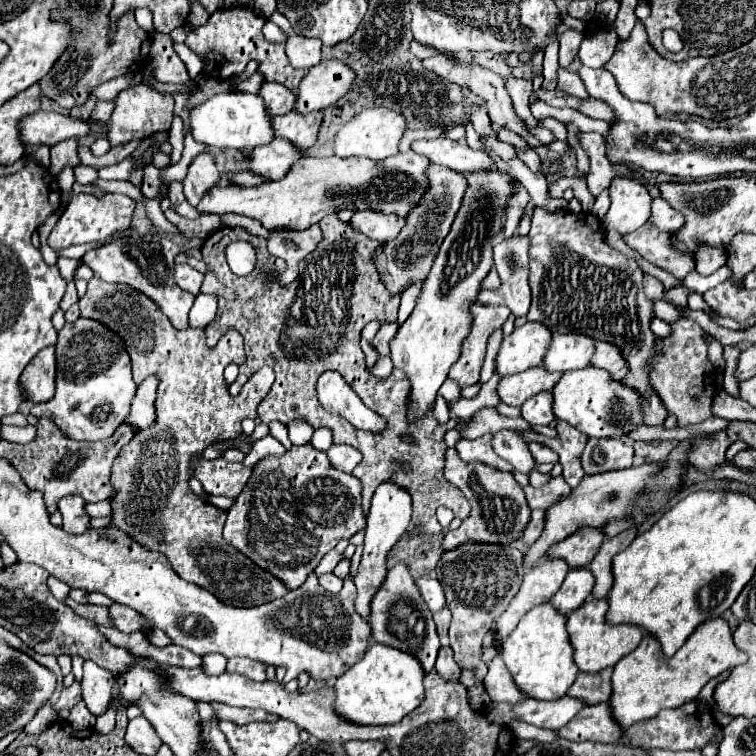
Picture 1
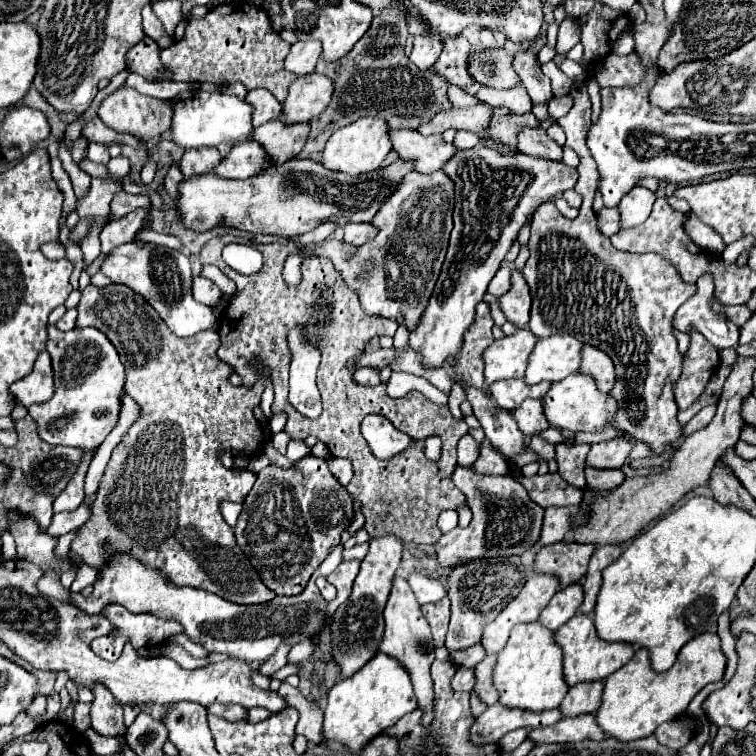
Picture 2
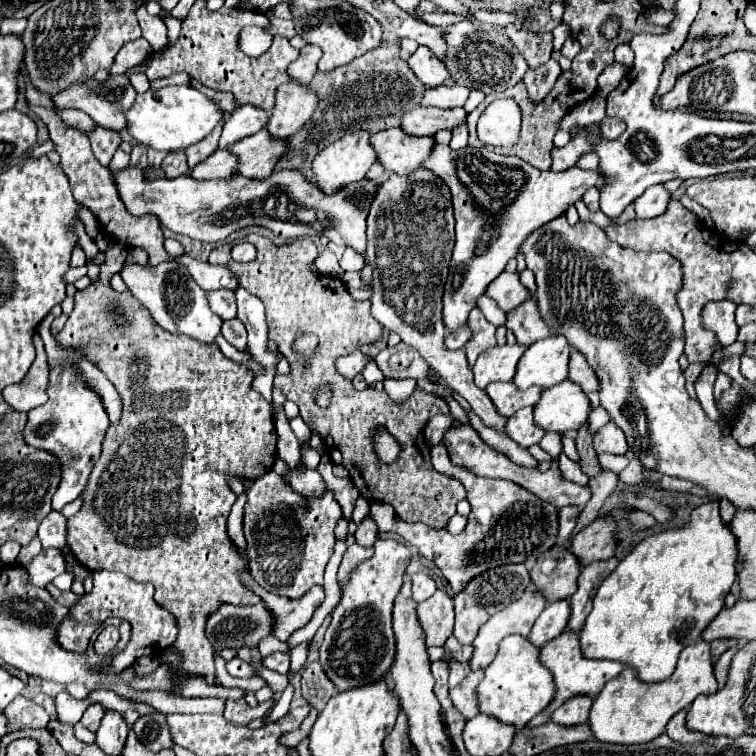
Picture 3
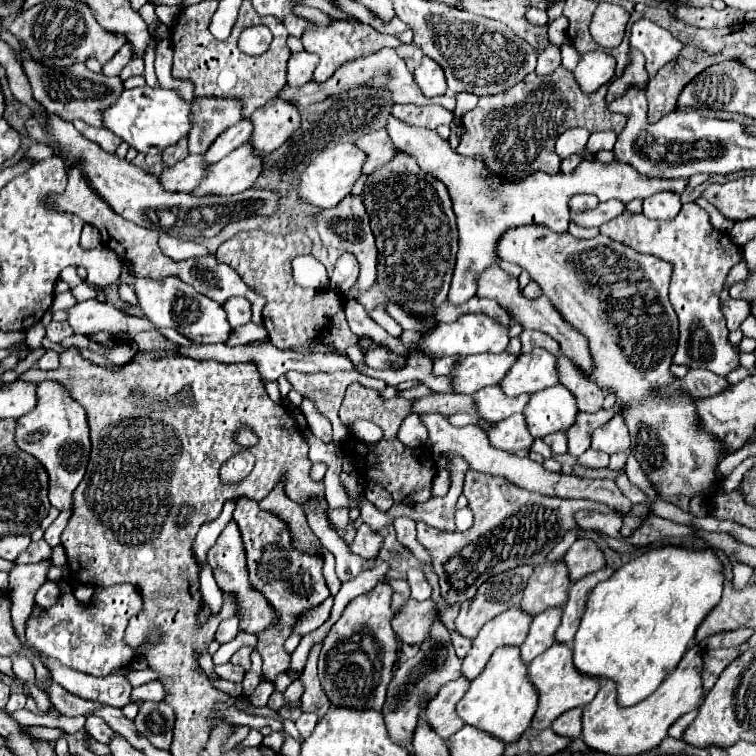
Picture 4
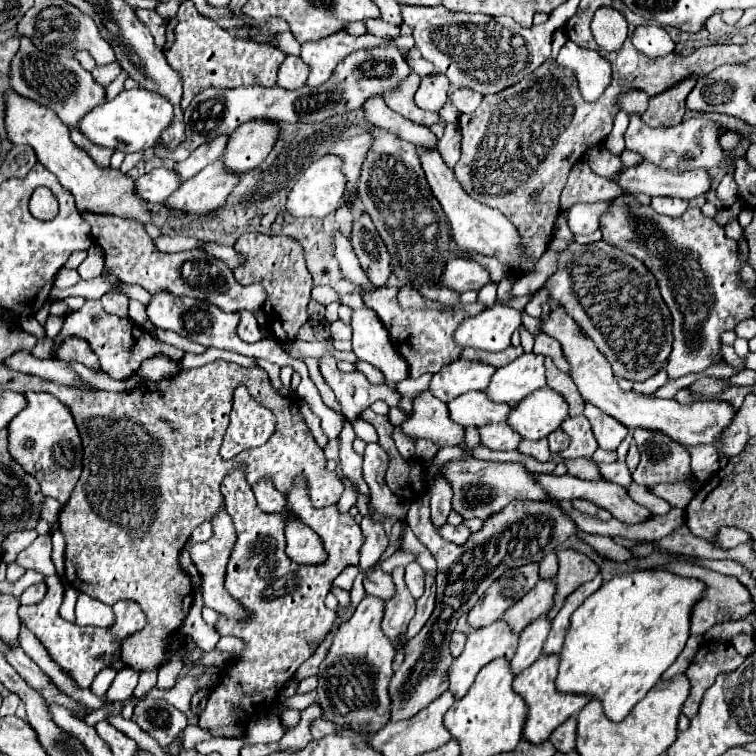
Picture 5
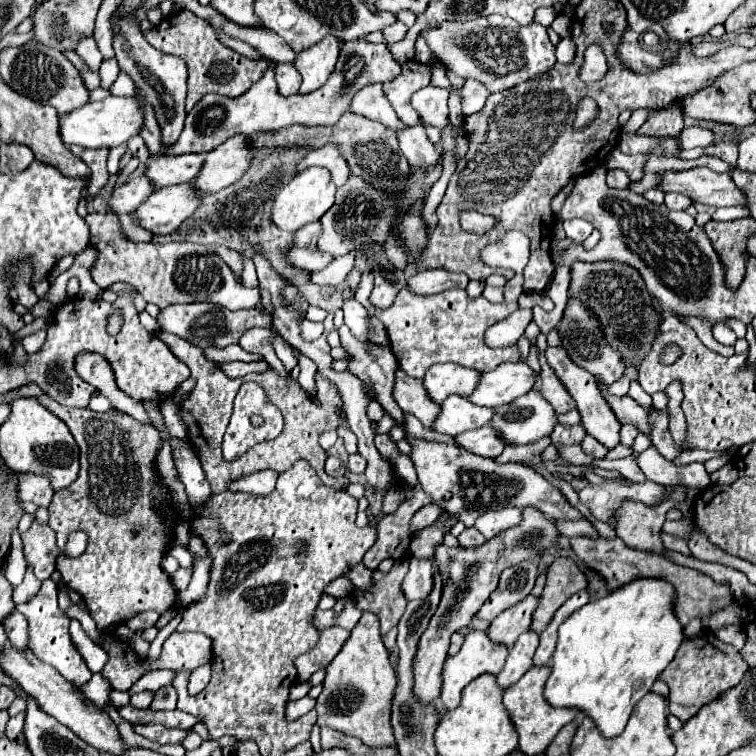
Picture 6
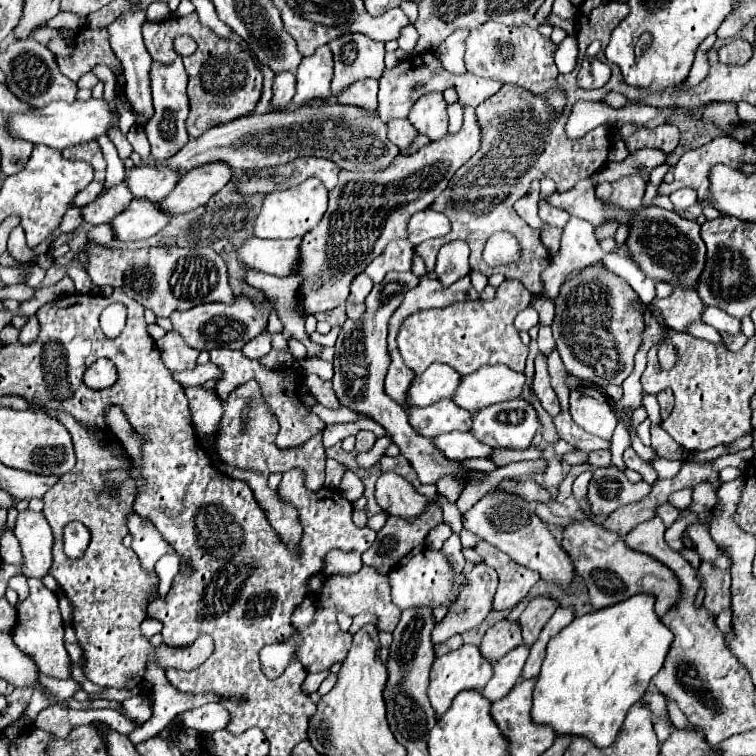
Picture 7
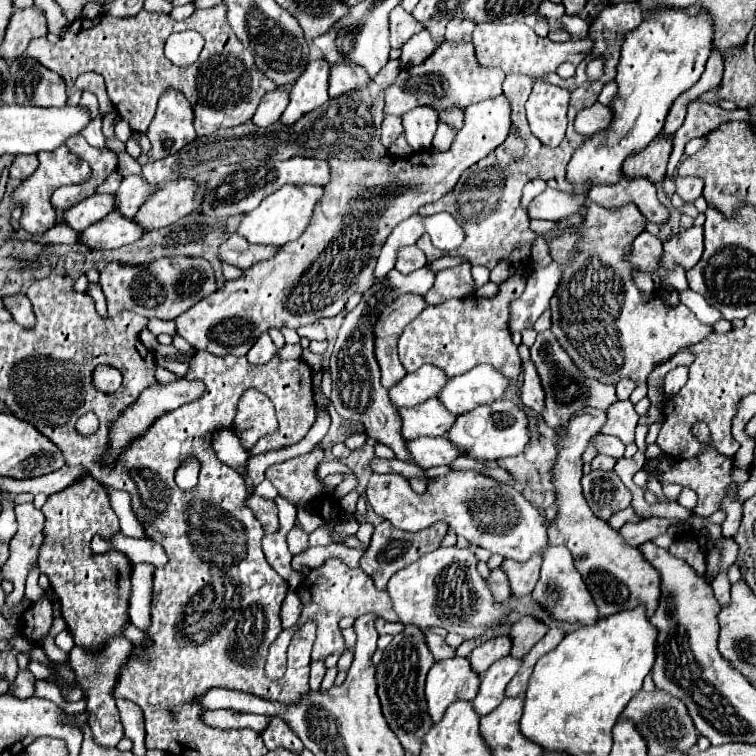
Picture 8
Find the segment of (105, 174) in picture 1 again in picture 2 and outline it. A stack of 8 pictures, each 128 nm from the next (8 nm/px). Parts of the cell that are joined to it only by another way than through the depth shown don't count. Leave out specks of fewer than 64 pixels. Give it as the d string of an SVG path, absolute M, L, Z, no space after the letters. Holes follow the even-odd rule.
M118 156L118 158L112 158L108 162L108 170L112 176L126 176L130 172L130 160L126 156Z

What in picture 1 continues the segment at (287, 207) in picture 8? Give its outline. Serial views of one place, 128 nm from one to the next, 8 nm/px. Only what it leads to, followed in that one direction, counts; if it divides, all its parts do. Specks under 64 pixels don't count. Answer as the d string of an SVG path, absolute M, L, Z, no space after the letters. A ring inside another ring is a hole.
M372 108L372 110L362 110L358 116L354 116L350 122L346 122L340 132L334 136L334 154L340 158L350 158L350 156L364 156L370 160L384 160L392 154L398 152L398 142L404 134L404 116L398 112L392 112L388 108Z

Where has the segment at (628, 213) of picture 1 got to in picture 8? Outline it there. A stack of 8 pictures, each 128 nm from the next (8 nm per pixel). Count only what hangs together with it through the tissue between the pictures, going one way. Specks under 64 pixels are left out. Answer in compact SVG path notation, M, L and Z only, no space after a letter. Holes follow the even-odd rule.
M688 176L688 178L676 178L676 186L678 186L678 194L686 200L686 202L694 202L700 194L702 194L702 188L704 188L704 182L700 178L694 178L694 176Z

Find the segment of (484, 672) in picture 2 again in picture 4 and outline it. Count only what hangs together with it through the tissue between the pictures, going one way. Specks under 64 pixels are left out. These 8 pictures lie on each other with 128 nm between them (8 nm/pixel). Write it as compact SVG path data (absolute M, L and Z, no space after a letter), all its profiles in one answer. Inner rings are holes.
M458 678L454 682L448 682L446 686L440 688L438 696L428 704L426 708L426 722L428 726L442 738L442 740L448 740L452 734L456 734L462 724L460 724L460 718L456 716L454 708L456 704L462 700L462 696L466 694L470 682L464 680L464 678Z

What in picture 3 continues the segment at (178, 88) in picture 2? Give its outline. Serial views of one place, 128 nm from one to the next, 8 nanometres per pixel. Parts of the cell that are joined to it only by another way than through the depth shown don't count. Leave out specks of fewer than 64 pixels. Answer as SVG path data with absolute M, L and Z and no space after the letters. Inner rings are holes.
M142 72L130 74L130 84L134 86L134 90L136 90L138 94L142 94L142 92L146 92L146 90L150 88L150 82L148 82L146 74L142 74Z

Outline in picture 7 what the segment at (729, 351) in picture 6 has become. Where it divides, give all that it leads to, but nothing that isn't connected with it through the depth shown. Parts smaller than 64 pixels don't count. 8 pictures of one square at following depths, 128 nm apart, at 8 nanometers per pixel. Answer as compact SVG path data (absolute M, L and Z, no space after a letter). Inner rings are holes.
M676 286L670 298L656 300L654 306L660 310L666 324L674 330L684 330L690 322L700 320L700 308L704 308L698 294L684 286Z

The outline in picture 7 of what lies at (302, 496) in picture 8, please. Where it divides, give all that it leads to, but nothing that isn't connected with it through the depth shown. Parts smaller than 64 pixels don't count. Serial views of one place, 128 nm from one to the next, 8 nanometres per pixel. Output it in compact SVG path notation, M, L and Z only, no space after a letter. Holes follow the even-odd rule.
M242 384L240 388L236 388L236 392L232 392L232 396L228 396L228 400L224 402L224 416L222 416L222 422L220 422L220 432L216 436L216 452L222 458L222 462L232 464L232 466L240 466L240 468L252 468L252 470L258 470L262 474L274 474L274 472L284 474L292 468L300 468L304 472L304 486L312 492L320 490L324 486L324 464L326 464L322 434L312 436L302 446L280 450L275 444L279 425L263 399L261 389L260 396L254 398L252 404L250 404L250 407L253 408L248 415L247 424L244 426L242 411L247 406L248 384Z

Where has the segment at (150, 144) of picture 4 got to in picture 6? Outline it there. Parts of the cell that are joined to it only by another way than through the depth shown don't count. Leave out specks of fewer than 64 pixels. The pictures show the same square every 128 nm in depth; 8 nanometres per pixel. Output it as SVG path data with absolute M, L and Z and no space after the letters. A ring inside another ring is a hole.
M108 96L100 102L88 102L82 108L76 108L68 114L58 116L60 138L66 146L78 144L82 148L114 148L128 142L132 136L140 134L142 128L142 110L134 98Z

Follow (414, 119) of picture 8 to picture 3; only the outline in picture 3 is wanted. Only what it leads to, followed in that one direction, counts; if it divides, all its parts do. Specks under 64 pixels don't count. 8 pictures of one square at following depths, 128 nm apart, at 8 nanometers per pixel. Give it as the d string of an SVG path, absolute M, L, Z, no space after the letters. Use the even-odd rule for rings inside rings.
M420 46L408 60L408 66L416 74L416 78L426 86L426 88L436 88L442 86L444 80L448 78L448 70L444 68L444 62L436 56L432 56L430 48Z

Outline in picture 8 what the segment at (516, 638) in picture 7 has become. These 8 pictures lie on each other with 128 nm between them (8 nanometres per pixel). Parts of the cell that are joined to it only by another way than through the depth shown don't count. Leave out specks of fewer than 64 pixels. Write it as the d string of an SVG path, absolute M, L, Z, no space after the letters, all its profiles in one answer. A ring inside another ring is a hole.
M498 636L498 638L482 642L468 656L472 670L476 674L484 674L496 660L500 660L500 658L510 654L510 646L512 646L512 642L510 642L508 636Z

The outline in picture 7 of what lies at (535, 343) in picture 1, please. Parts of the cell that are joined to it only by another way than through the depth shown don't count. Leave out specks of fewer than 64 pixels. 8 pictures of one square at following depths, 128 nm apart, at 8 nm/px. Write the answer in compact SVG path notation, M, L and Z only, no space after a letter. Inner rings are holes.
M430 364L422 376L416 376L408 388L406 404L408 406L428 406L436 400L450 398L460 384L460 376L452 372L446 364Z

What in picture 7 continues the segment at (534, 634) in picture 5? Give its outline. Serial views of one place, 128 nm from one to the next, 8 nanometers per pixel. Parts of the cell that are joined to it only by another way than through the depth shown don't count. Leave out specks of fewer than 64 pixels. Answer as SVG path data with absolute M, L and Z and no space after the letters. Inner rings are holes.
M518 646L510 650L506 656L494 662L494 674L490 682L482 688L482 696L490 702L496 702L508 694L508 690L514 688L514 684L520 680L520 672L524 668L524 662L528 658L528 646Z

